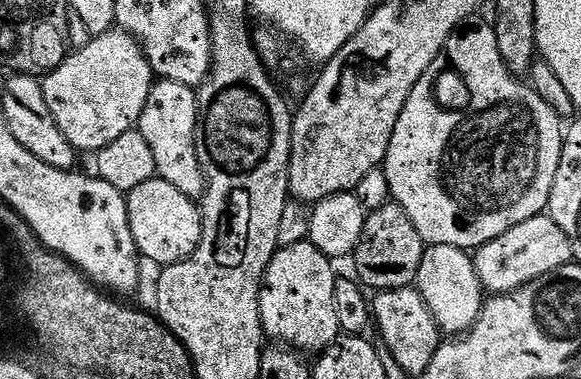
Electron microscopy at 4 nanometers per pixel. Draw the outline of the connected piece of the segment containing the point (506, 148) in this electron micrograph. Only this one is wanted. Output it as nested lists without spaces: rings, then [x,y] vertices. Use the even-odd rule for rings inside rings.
[[[467,24],[451,33],[441,55],[432,62],[428,71],[424,71],[422,78],[412,87],[412,95],[408,95],[408,103],[404,103],[404,111],[396,123],[396,131],[392,135],[392,143],[388,147],[384,162],[386,181],[390,184],[391,195],[394,196],[391,198],[402,206],[408,219],[412,219],[412,227],[420,231],[423,242],[427,246],[447,245],[467,251],[477,251],[481,245],[492,243],[492,239],[504,235],[504,231],[512,231],[512,227],[533,217],[541,217],[547,212],[552,195],[552,183],[556,183],[556,167],[560,167],[564,140],[563,118],[558,116],[552,106],[549,106],[533,87],[525,80],[519,79],[504,63],[500,55],[500,47],[496,43],[493,24],[474,24]]]

